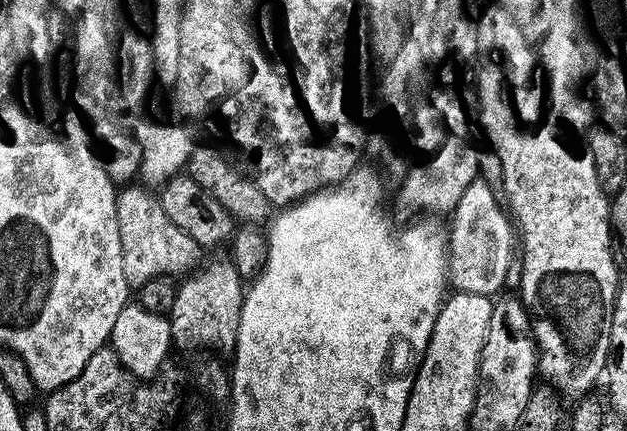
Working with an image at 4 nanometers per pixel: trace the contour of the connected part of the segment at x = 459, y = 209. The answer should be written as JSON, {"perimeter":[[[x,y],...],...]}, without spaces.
{"perimeter":[[[477,179],[465,187],[461,199],[457,199],[457,207],[449,214],[451,233],[449,229],[445,237],[447,279],[450,288],[456,293],[494,298],[500,292],[498,289],[507,281],[507,272],[511,269],[513,221],[504,206],[495,202],[494,193],[486,181]]]}

